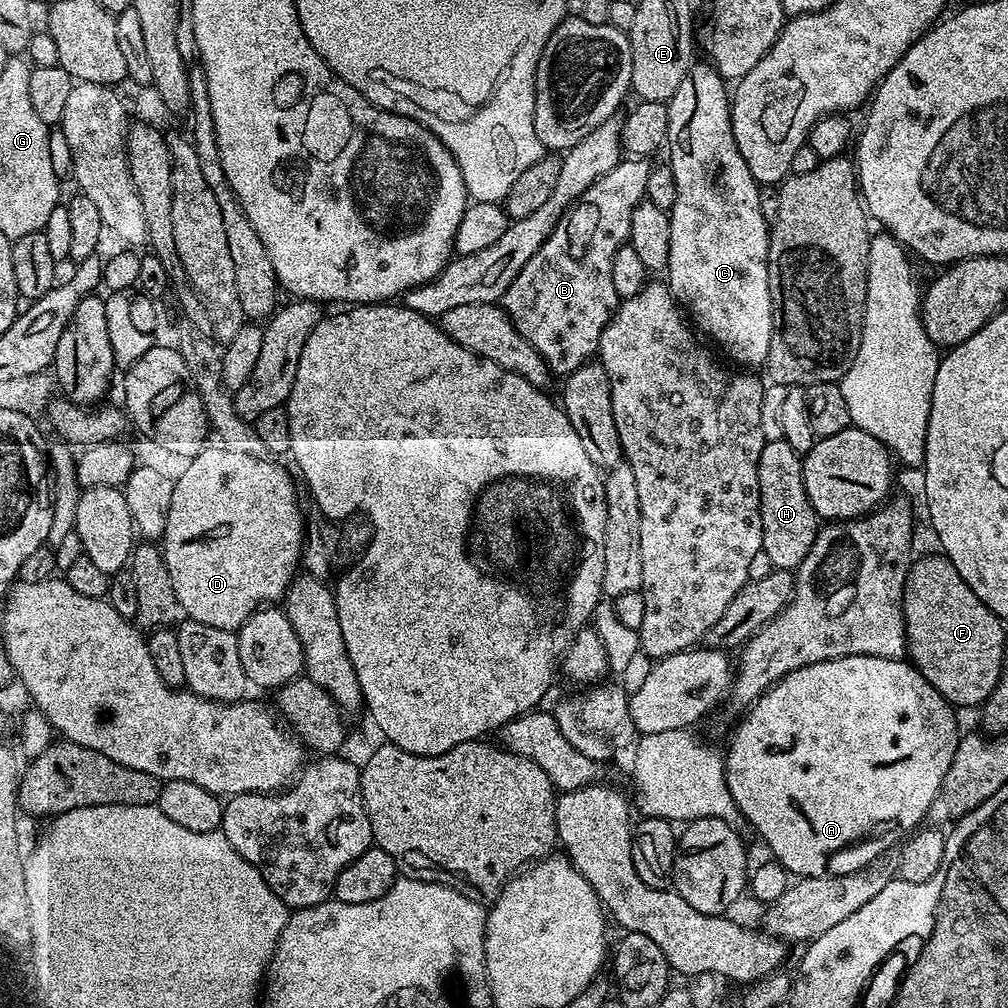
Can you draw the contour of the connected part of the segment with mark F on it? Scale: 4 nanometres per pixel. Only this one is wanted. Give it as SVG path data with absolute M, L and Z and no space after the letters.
M924 556L915 561L912 569L908 571L908 581L904 587L904 625L908 639L907 655L910 657L912 667L919 670L922 678L948 699L949 704L960 708L972 708L983 705L1000 677L1002 662L1006 658L1004 652L1005 621L995 616L962 582L962 574L954 570L947 556Z

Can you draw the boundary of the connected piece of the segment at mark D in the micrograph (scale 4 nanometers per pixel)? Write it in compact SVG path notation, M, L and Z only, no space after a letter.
M227 446L215 447L205 447L183 465L180 477L175 477L162 551L181 613L194 622L236 632L260 608L285 599L302 564L306 523L300 513L293 473L280 465L283 463L264 456L234 454Z

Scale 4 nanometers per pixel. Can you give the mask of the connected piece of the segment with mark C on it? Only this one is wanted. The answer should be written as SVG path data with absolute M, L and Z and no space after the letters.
M693 63L686 78L682 78L682 86L678 86L672 99L667 101L670 126L666 160L674 170L678 198L674 198L674 206L668 213L670 258L666 283L676 303L686 309L689 317L696 316L695 327L710 339L717 340L728 351L729 358L740 363L737 365L763 365L772 337L772 299L768 281L770 221L762 218L761 185L750 174L750 166L746 166L746 158L742 158L738 142L734 142L729 85L711 63L703 63Z

